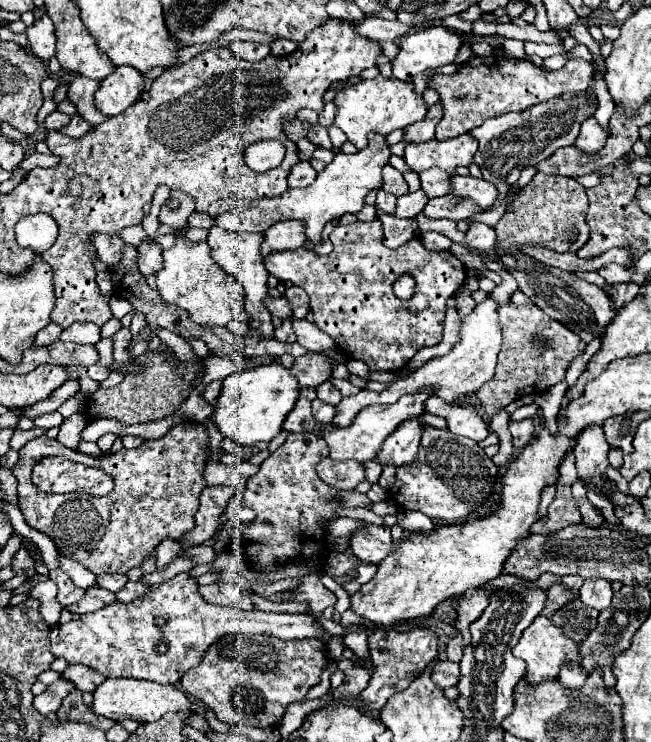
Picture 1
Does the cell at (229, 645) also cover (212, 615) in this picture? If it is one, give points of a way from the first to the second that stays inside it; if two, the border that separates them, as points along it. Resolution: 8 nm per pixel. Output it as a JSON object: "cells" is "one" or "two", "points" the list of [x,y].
{"cells":"two","points":[[196,666],[203,659],[207,648],[210,648],[211,644],[214,644],[223,636],[239,634],[268,635]]}

